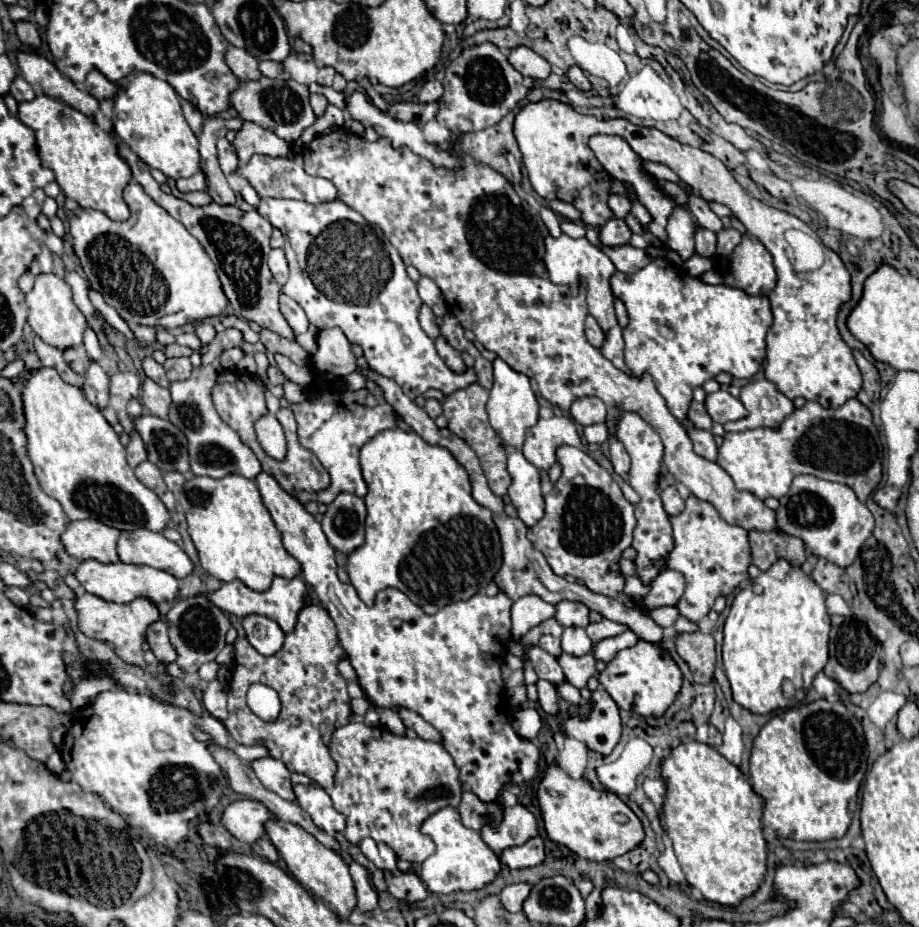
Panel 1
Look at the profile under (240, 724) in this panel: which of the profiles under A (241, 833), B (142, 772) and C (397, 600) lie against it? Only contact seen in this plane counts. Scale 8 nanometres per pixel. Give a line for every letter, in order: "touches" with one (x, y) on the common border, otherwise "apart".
A: apart
B: touches (226, 729)
C: touches (334, 625)

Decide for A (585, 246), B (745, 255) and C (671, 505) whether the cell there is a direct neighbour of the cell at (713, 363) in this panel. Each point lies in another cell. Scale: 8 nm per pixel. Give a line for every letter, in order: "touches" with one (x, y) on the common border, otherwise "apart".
A: touches (623, 353)
B: touches (743, 291)
C: apart

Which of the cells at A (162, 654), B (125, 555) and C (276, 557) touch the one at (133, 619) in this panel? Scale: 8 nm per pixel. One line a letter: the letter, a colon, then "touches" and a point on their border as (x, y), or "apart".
A: touches (148, 626)
B: apart
C: apart

